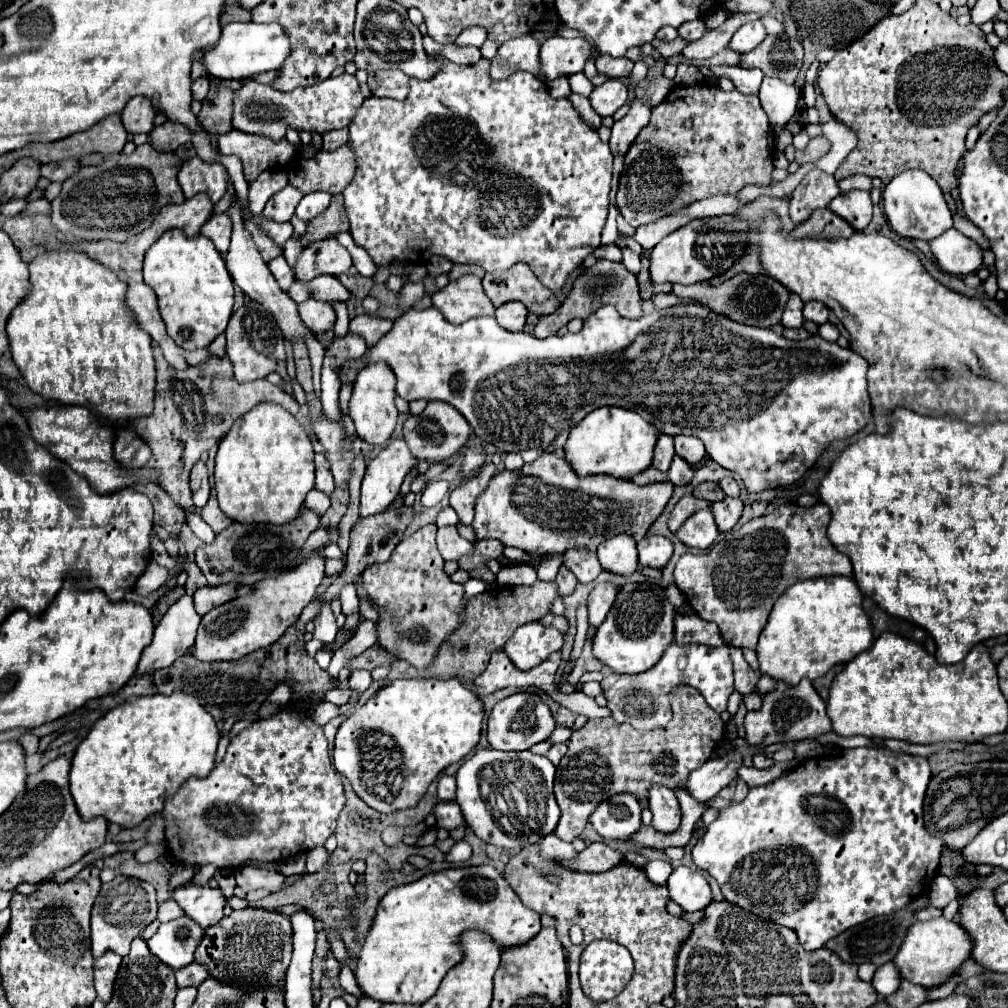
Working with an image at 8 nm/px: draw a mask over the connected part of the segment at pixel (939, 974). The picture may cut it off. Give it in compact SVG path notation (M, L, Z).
M945 916L933 920L915 920L909 926L899 952L895 954L893 964L897 966L901 978L907 978L913 984L921 984L925 988L933 988L955 974L957 966L971 956L971 948L969 934L957 922L947 920Z

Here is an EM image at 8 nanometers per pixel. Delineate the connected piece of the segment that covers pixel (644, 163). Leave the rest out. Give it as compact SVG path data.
M693 84L675 86L669 96L653 108L651 122L639 132L625 154L625 166L619 178L617 208L631 226L657 222L663 216L675 214L697 200L717 194L735 196L745 186L769 186L773 172L773 144L767 114L759 104L757 94L743 94L737 88L723 92L719 86Z

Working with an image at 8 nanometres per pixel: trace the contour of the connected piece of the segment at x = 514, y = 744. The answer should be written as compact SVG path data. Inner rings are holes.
M521 692L503 698L495 704L489 714L489 730L487 738L495 750L529 750L533 744L543 742L555 730L555 720L549 706L541 700L541 696L533 692Z

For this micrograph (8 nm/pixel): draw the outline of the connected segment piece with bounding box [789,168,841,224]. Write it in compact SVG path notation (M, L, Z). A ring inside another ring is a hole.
M819 168L809 170L791 196L791 204L789 204L791 220L795 224L807 220L813 210L825 208L839 192L841 190L837 186L837 180L831 174L825 174Z

